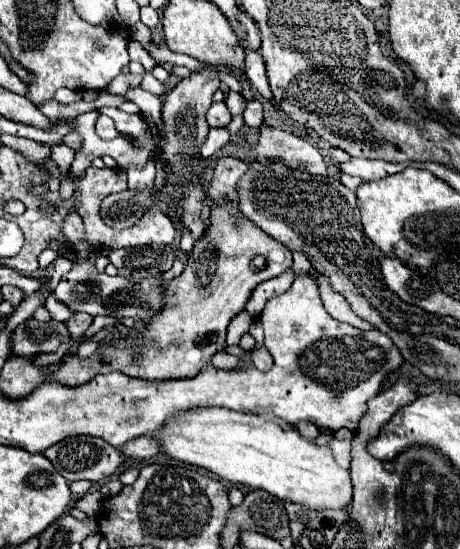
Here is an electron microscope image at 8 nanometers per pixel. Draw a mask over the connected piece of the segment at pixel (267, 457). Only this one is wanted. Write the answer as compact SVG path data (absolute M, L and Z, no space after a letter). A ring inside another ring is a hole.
M223 407L213 409L189 409L189 413L181 413L177 417L169 417L169 421L159 429L157 439L161 441L161 451L173 459L179 459L189 465L205 467L217 473L221 479L241 485L251 485L253 489L265 489L279 499L287 499L293 503L301 503L307 509L339 509L349 507L351 503L351 479L349 469L343 469L335 463L333 453L327 445L319 447L315 443L305 441L297 429L275 415L255 415L255 413L239 413Z

